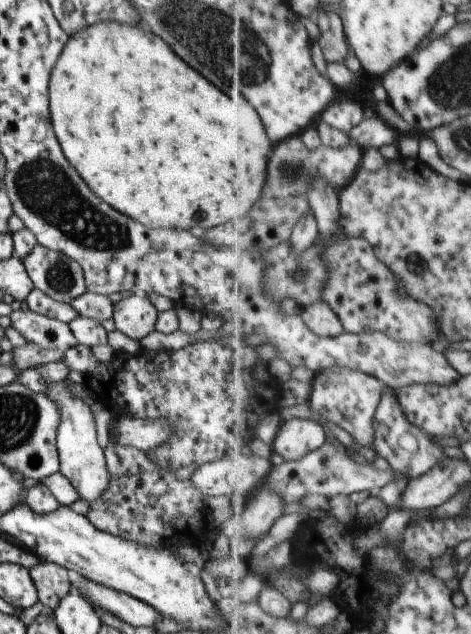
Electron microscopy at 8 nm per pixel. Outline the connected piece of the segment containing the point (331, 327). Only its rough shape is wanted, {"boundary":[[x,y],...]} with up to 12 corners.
{"boundary":[[329,305],[302,308],[307,325],[323,337],[339,337],[346,324]]}

